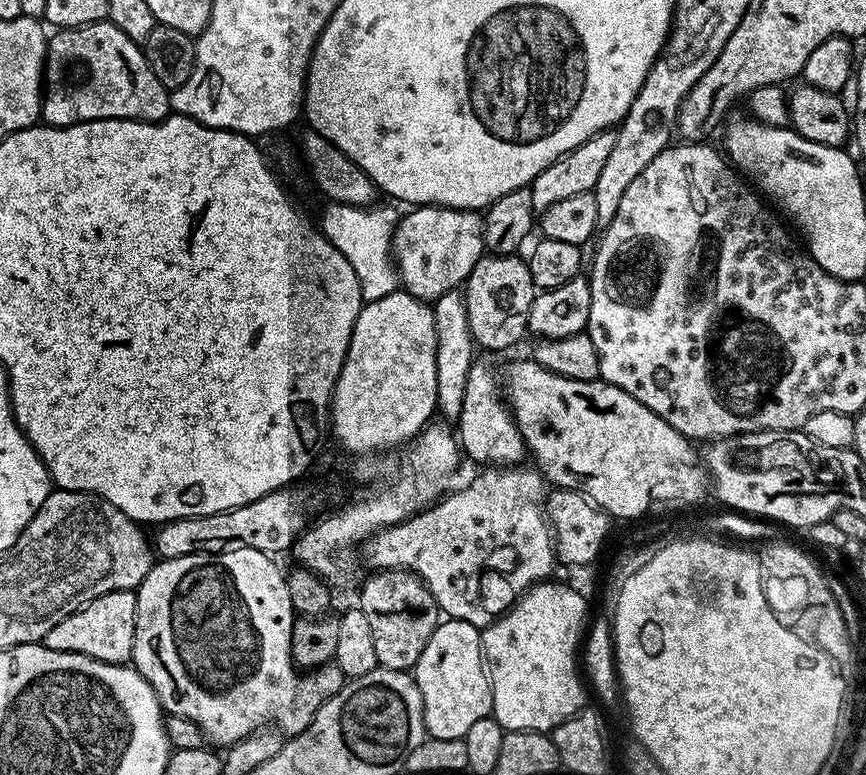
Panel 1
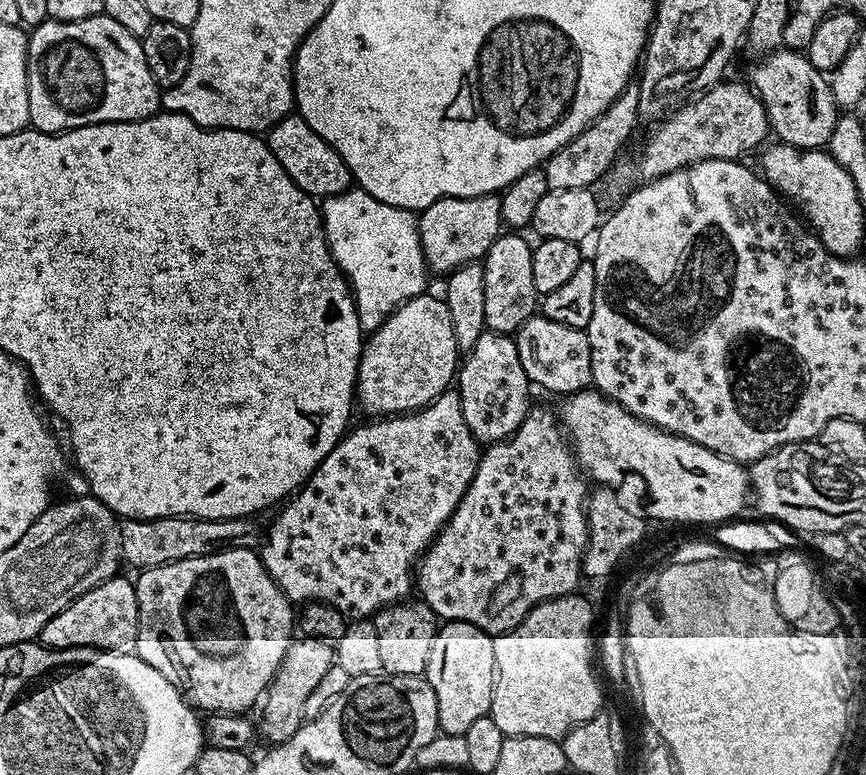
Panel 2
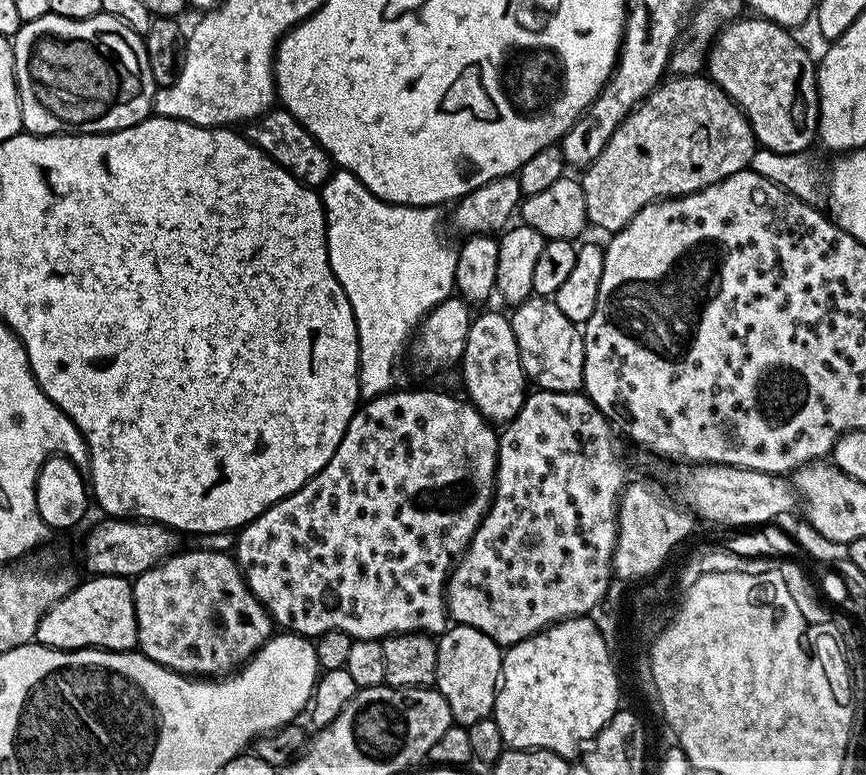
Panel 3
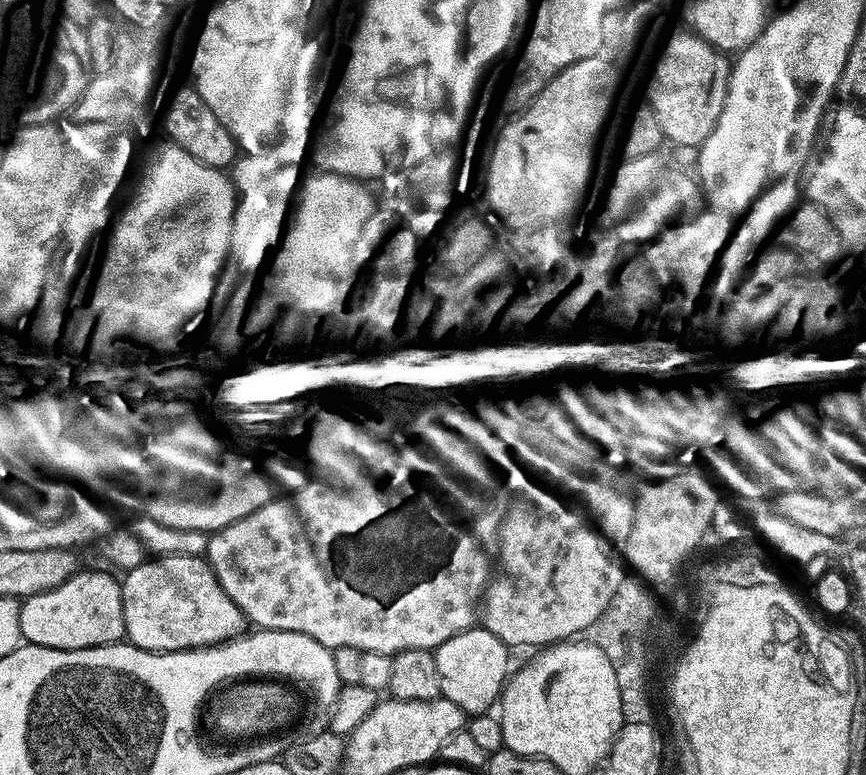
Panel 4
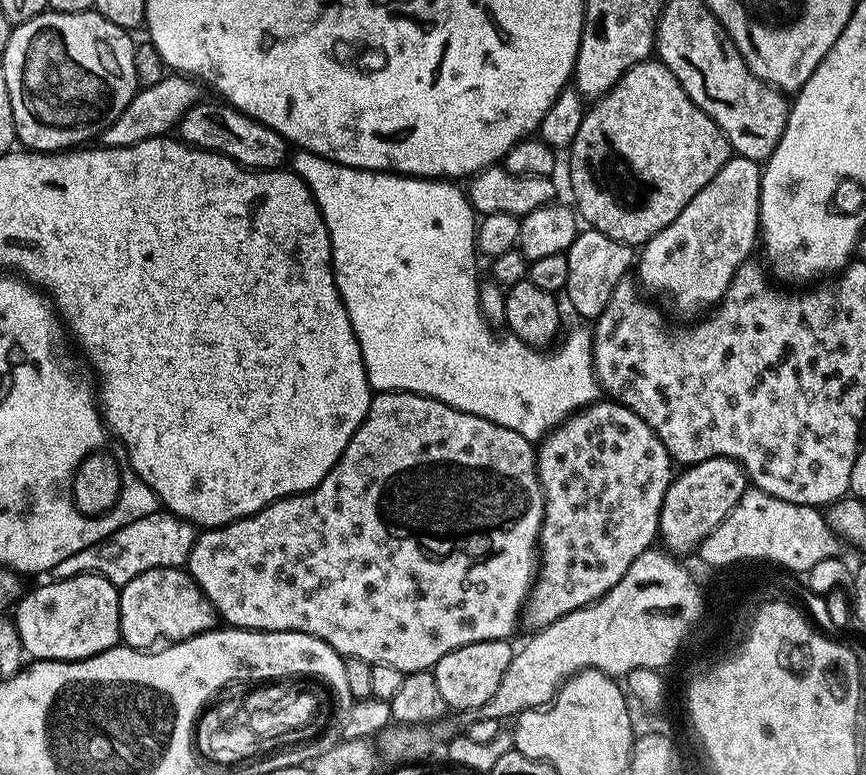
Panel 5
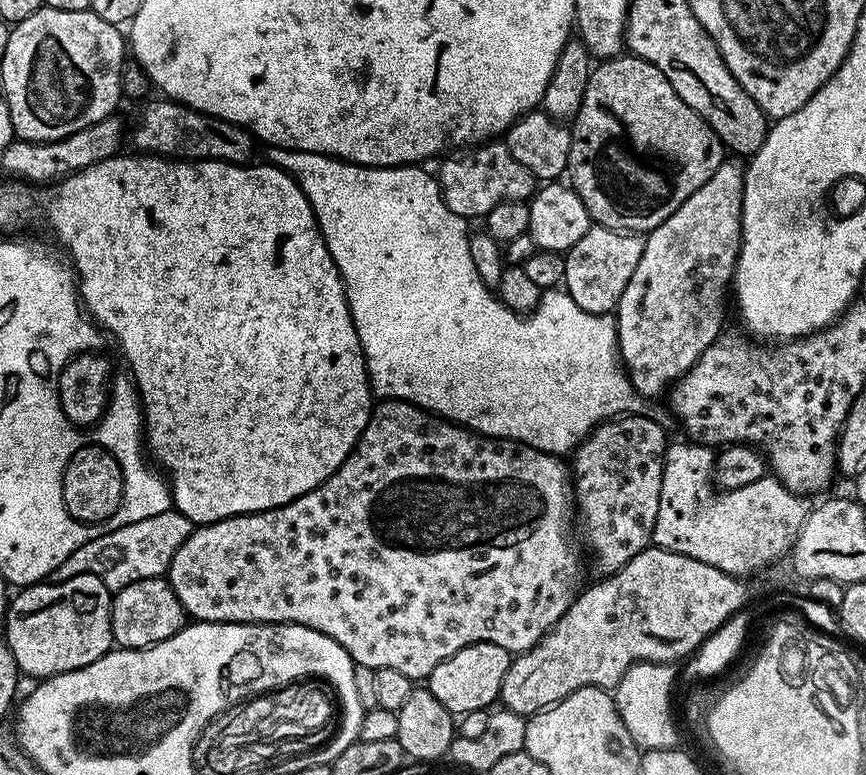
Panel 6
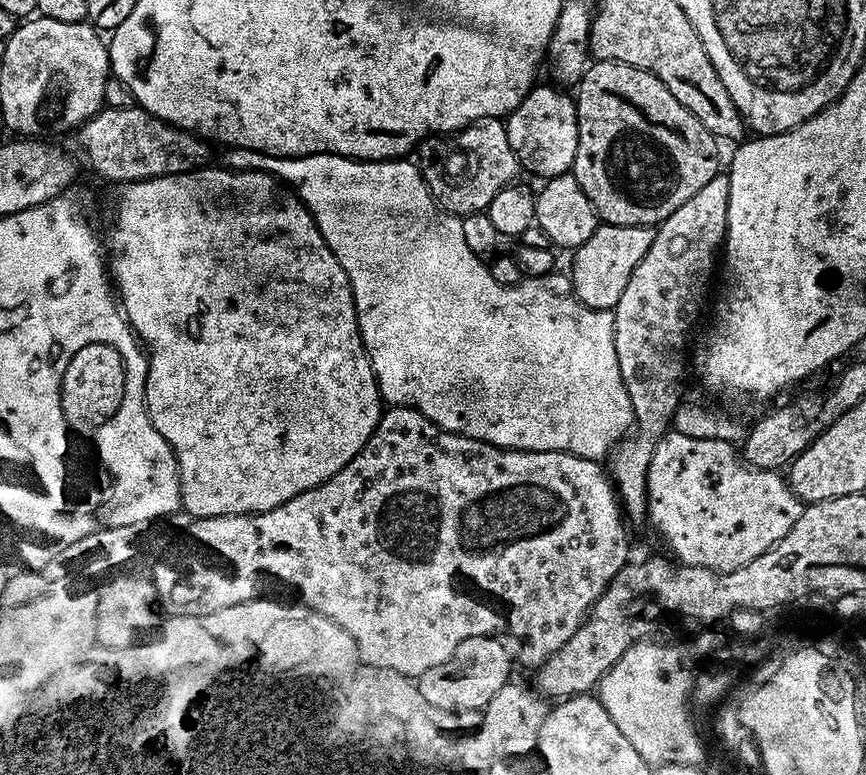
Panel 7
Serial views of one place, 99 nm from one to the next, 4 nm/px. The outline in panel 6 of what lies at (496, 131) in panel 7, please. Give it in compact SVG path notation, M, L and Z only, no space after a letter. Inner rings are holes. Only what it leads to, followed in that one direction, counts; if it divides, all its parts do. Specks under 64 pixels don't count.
M485 142L463 154L448 154L444 158L438 171L440 193L444 195L446 206L450 206L454 214L465 218L486 218L494 206L527 201L538 187L536 177L510 154L504 142Z

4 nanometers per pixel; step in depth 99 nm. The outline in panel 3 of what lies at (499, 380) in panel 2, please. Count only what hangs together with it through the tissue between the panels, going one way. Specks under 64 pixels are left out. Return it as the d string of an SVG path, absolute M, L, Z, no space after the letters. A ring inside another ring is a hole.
M484 312L481 316L472 316L472 324L466 334L463 368L467 399L485 420L496 426L504 426L515 418L518 410L522 410L530 381L524 374L522 358L518 354L518 342L514 338L514 326L507 315Z

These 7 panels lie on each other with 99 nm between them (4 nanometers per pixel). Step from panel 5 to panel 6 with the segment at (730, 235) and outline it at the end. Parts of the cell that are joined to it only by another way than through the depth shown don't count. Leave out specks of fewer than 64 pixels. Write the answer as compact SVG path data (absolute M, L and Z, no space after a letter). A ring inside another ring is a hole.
M725 160L720 164L718 170L714 172L702 186L698 188L666 220L658 227L653 228L644 240L644 248L642 258L639 259L638 267L634 270L634 275L630 278L630 282L626 284L625 290L622 292L622 298L616 307L617 321L617 349L621 358L621 363L625 369L625 373L631 384L646 398L657 399L672 381L683 379L685 373L696 364L698 358L713 344L719 335L723 333L724 314L726 312L726 304L724 302L726 294L728 295L729 286L736 272L737 258L741 248L741 210L742 210L742 194L744 193L744 169L745 167L736 160Z

